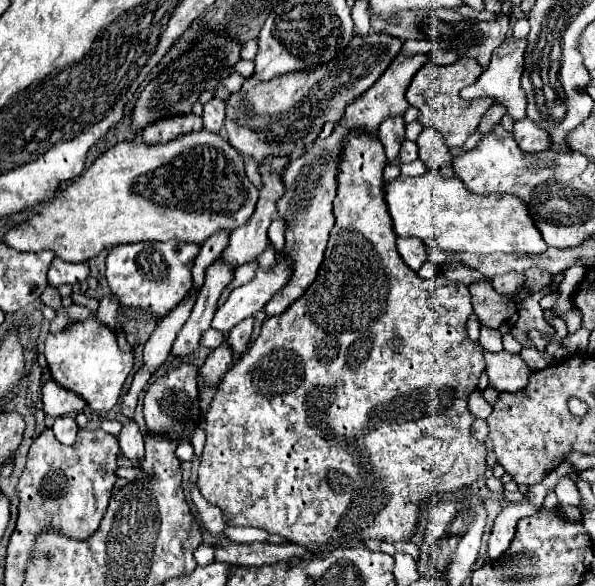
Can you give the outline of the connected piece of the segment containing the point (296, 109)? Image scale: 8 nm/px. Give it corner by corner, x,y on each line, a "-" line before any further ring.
385,32
369,34
367,40
355,36
335,60
321,68
293,72
269,82
261,82
257,76
247,78
243,88
227,100
225,128
229,132
229,144
241,156
251,156
257,164
269,156
293,156
299,144
311,144
327,120
337,122
345,106
373,86
393,62
401,44
399,38

